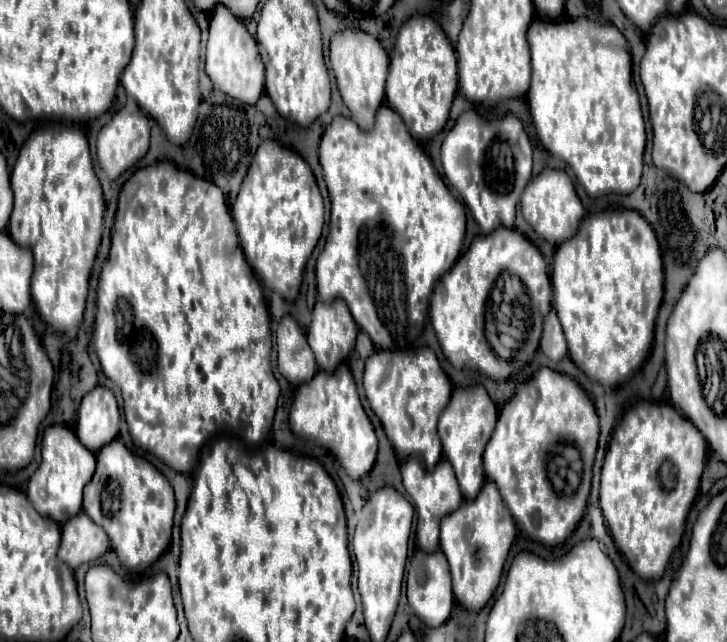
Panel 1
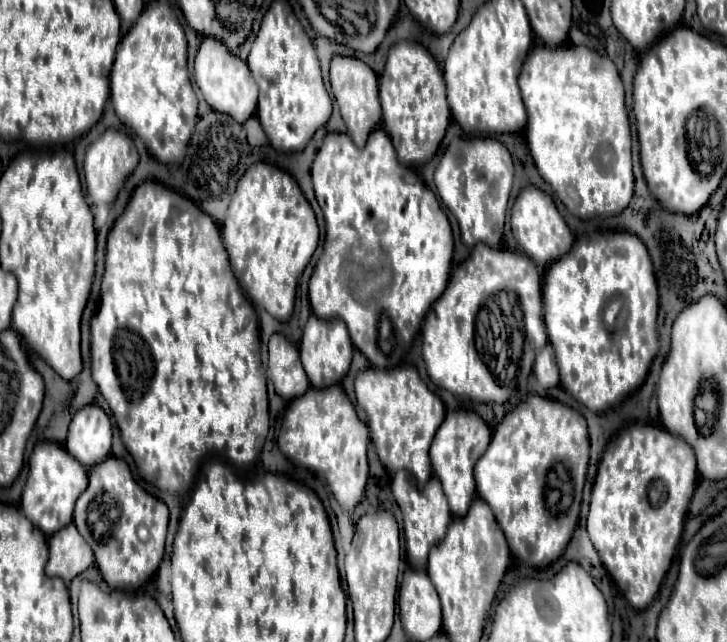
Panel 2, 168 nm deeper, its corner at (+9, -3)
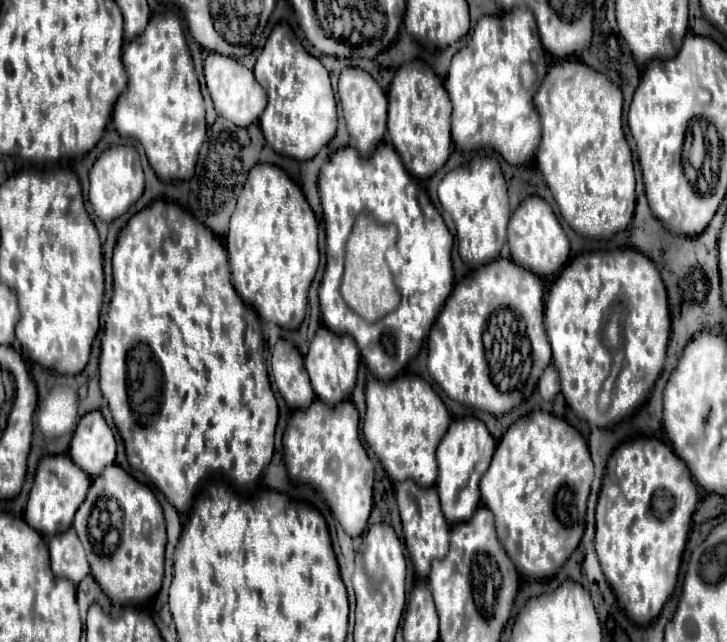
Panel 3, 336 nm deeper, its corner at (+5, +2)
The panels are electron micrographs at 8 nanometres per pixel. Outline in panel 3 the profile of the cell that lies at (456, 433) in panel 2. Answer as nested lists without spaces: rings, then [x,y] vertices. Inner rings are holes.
[[[477,417],[453,419],[447,433],[437,447],[437,489],[441,499],[441,509],[449,523],[469,521],[473,511],[479,507],[479,479],[487,471],[489,461],[495,451],[495,439],[487,431],[485,423]]]

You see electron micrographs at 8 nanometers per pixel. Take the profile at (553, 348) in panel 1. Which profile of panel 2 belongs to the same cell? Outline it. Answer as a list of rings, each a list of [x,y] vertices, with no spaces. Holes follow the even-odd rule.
[[[547,344],[543,350],[539,350],[539,358],[535,360],[535,370],[533,370],[537,382],[549,390],[559,384],[559,368],[555,362],[555,354],[551,350],[551,344]]]

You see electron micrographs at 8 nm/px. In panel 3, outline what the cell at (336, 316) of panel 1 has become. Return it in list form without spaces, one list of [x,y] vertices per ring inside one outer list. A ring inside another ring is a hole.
[[[319,327],[311,345],[309,353],[305,355],[305,369],[311,377],[311,385],[315,395],[325,401],[327,405],[341,403],[351,397],[351,391],[357,381],[357,369],[359,369],[359,347],[351,337],[331,333],[327,327]]]

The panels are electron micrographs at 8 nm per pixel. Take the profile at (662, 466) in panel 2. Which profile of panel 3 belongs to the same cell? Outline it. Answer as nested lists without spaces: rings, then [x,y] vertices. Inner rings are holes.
[[[639,437],[619,445],[611,453],[595,511],[595,549],[613,593],[637,625],[651,623],[675,589],[681,555],[689,537],[691,515],[695,511],[697,501],[699,491],[697,485],[693,485],[691,471],[687,469],[687,465],[683,465],[683,461],[679,461],[679,457],[675,457],[675,451],[667,443],[659,439]]]

